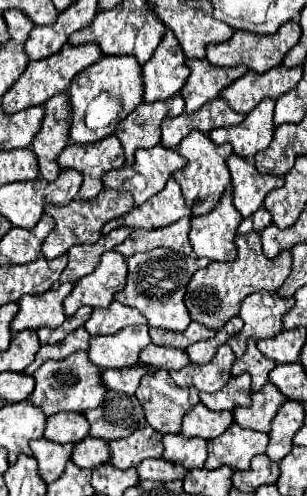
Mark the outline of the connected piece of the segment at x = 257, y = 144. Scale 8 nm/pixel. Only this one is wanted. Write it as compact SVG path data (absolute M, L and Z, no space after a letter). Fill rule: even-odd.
M265 98L259 102L259 106L255 106L247 114L247 118L239 126L215 128L209 132L209 138L215 144L231 142L235 154L253 160L253 156L259 150L265 150L273 138L273 130L275 130L273 108L275 108L275 100Z

